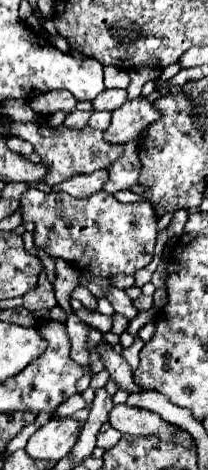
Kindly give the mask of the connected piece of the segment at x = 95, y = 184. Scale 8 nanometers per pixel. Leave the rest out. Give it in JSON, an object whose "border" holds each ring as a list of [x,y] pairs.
{"border":[[[98,170],[98,172],[86,174],[86,176],[76,176],[76,178],[70,178],[66,182],[60,182],[52,190],[66,192],[74,198],[88,198],[88,196],[100,192],[106,182],[108,182],[108,170]]]}

